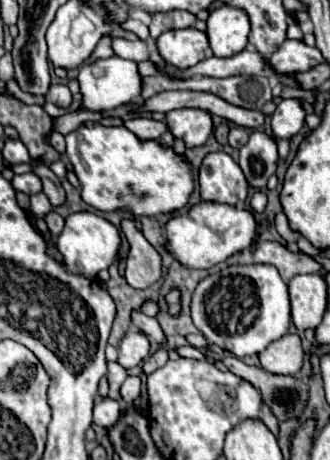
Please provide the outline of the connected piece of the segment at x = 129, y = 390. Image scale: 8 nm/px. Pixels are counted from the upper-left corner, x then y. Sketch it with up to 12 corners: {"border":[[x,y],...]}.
{"border":[[128,376],[120,398],[130,404],[140,392],[140,378]]}

